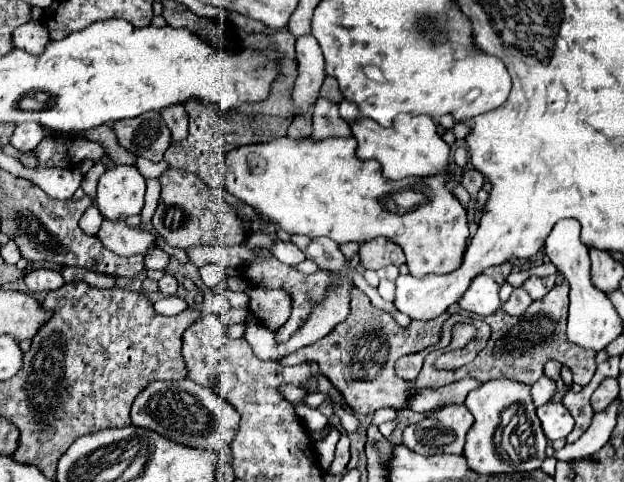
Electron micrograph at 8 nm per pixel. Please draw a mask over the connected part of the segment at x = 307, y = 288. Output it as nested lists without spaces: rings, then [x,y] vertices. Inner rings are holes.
[[[255,247],[255,253],[257,253],[257,259],[253,259],[251,263],[247,263],[243,267],[243,277],[245,281],[257,285],[257,287],[267,287],[267,289],[275,289],[275,287],[283,287],[289,295],[291,295],[291,301],[293,301],[293,313],[291,313],[291,319],[279,327],[279,331],[275,333],[275,341],[277,343],[283,343],[287,339],[291,339],[291,335],[295,335],[295,329],[299,329],[305,319],[311,315],[313,307],[311,307],[311,301],[321,301],[325,291],[329,287],[333,287],[333,281],[335,281],[335,275],[331,275],[329,271],[317,271],[313,275],[303,275],[299,273],[293,265],[285,265],[281,263],[271,249],[265,249],[265,247]]]

